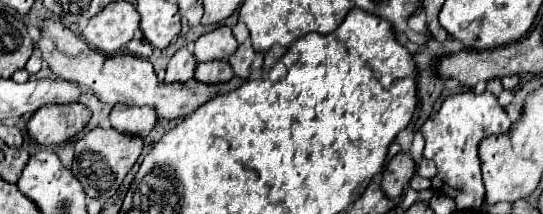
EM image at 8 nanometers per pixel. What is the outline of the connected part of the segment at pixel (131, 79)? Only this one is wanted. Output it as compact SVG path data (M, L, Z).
M45 21L43 23L43 33L41 39L37 41L43 59L51 67L51 71L57 77L65 77L67 81L79 83L81 87L89 87L103 103L107 105L147 105L153 107L159 119L181 119L191 115L199 105L209 101L219 93L219 89L229 89L233 87L229 83L201 83L197 79L185 81L185 83L163 83L157 79L153 65L147 59L133 57L133 55L111 55L105 57L93 49L87 47L87 43L71 33L65 25L55 23L55 21Z

